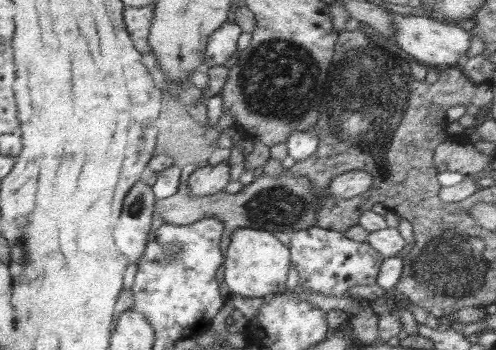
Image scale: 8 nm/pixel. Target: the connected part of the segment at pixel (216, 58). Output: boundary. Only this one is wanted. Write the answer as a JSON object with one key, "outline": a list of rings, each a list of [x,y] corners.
{"outline":[[[224,22],[206,42],[206,55],[202,58],[203,67],[222,65],[233,53],[236,53],[236,43],[242,33],[239,25],[234,22]]]}

